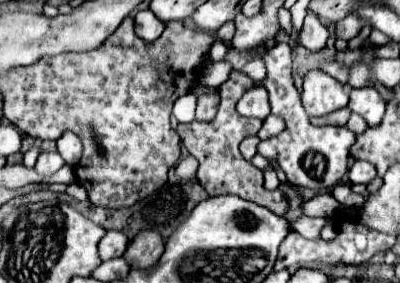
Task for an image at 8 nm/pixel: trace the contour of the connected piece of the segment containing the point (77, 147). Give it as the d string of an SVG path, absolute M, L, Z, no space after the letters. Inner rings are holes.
M66 132L62 134L62 138L58 140L58 154L64 158L64 162L68 166L76 166L78 158L82 156L82 142L76 134Z

